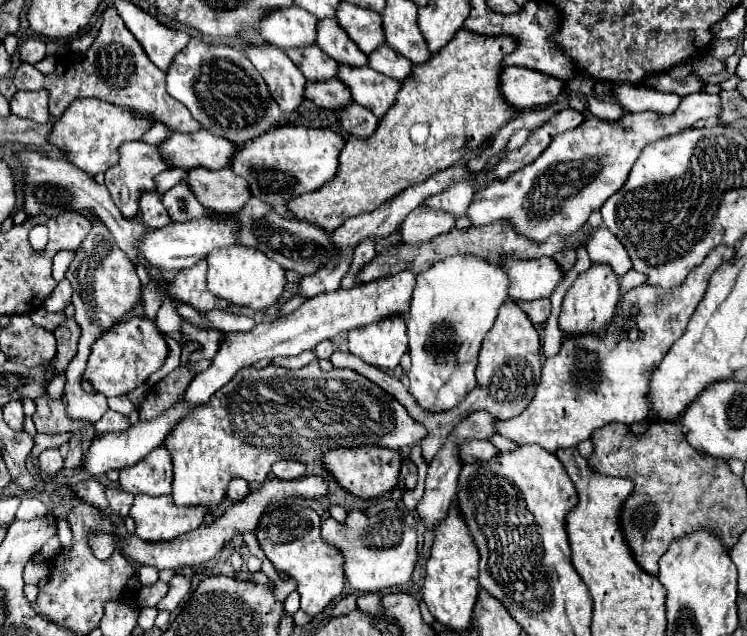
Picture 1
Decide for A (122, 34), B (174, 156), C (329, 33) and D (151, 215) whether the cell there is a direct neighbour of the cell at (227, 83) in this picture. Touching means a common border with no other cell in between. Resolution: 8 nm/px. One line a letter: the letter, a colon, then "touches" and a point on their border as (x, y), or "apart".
A: touches (180, 102)
B: touches (219, 135)
C: apart
D: apart

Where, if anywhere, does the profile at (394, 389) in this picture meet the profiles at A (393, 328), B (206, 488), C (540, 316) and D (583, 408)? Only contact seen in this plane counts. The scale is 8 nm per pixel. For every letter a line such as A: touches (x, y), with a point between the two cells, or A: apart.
A: touches (366, 362)
B: touches (408, 412)
C: touches (527, 315)
D: touches (531, 399)

